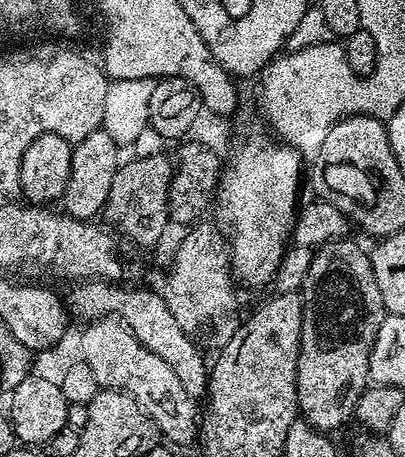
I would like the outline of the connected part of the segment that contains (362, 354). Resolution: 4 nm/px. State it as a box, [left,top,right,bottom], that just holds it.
[297,237,387,433]

